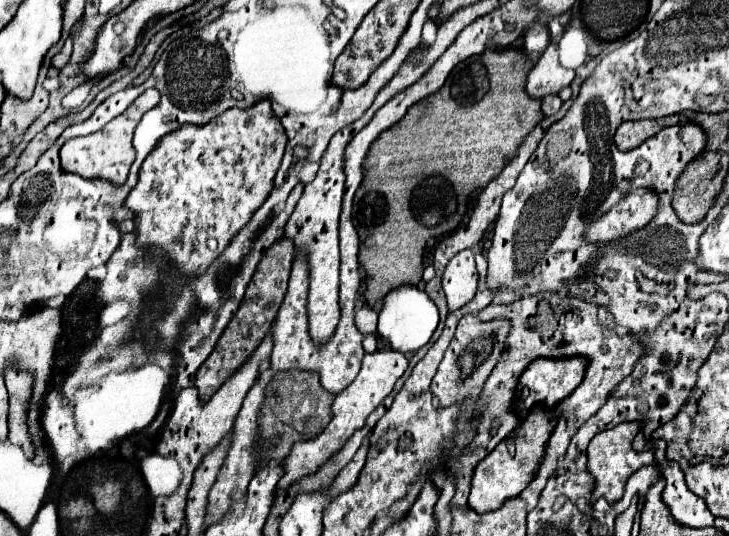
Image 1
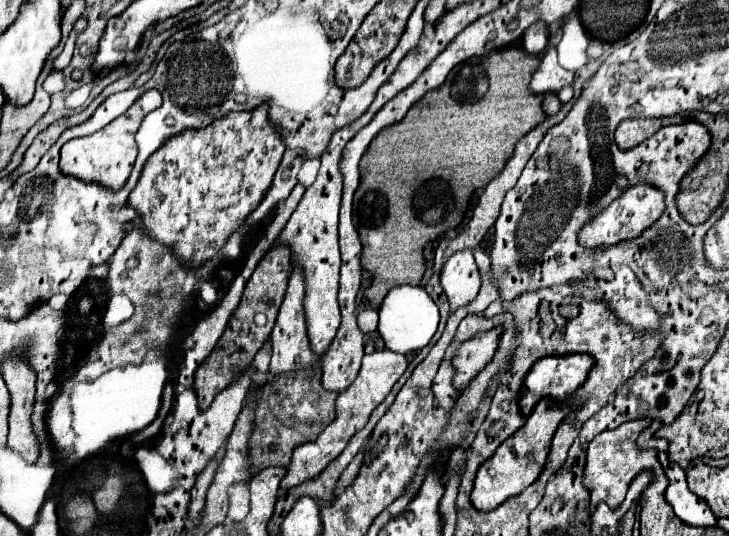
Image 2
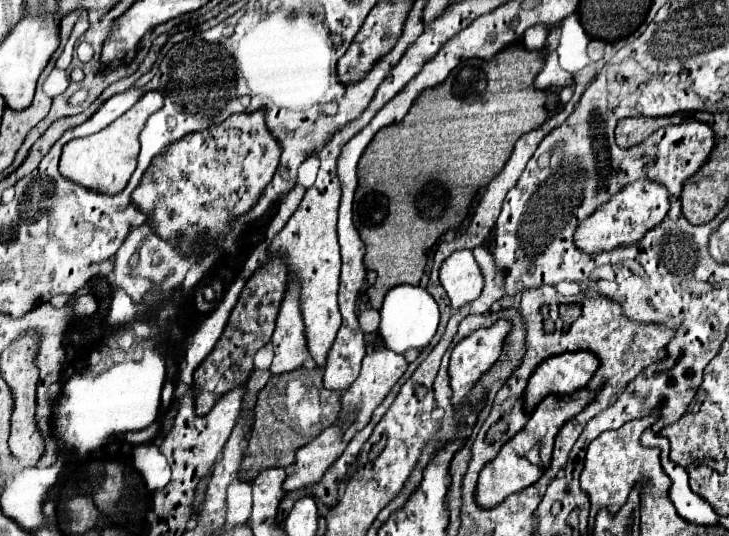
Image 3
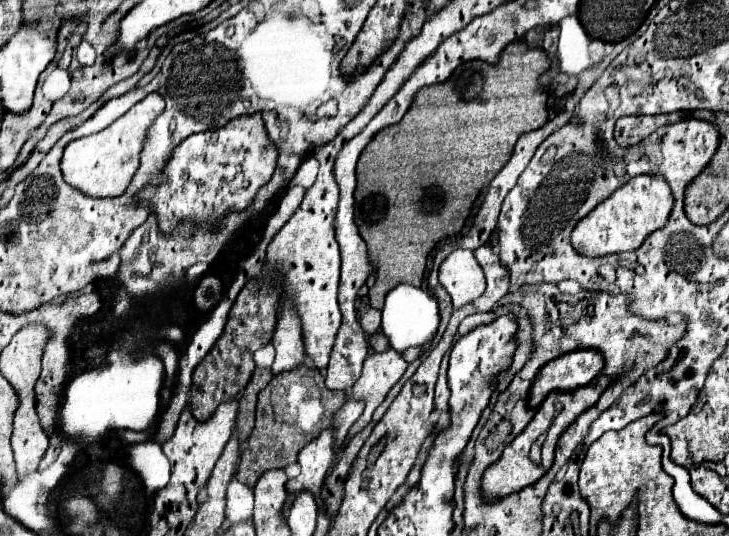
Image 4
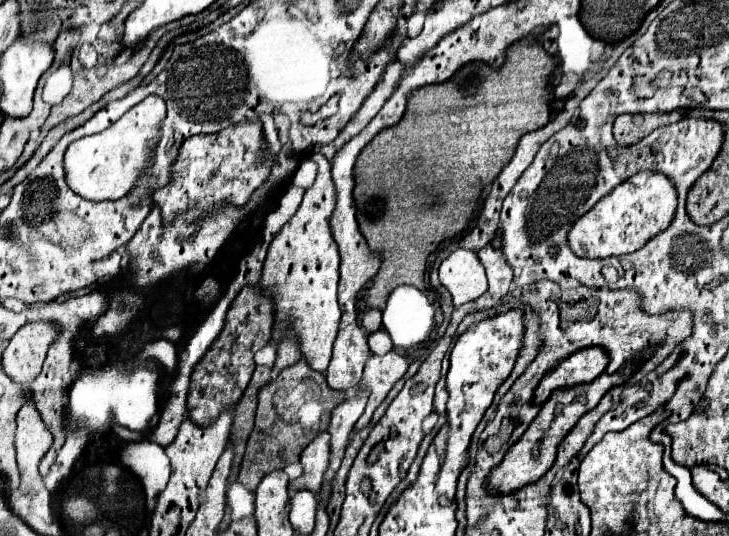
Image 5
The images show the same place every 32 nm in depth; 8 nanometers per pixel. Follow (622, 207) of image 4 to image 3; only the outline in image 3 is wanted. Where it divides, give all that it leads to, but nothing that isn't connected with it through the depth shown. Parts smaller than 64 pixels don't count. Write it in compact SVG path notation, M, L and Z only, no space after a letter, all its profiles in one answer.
M640 178L624 188L624 192L616 194L604 208L594 212L592 218L584 220L580 228L576 230L576 246L584 252L602 252L612 250L618 246L636 244L646 230L654 228L662 222L664 214L668 212L668 192L662 184L650 182L646 178Z

